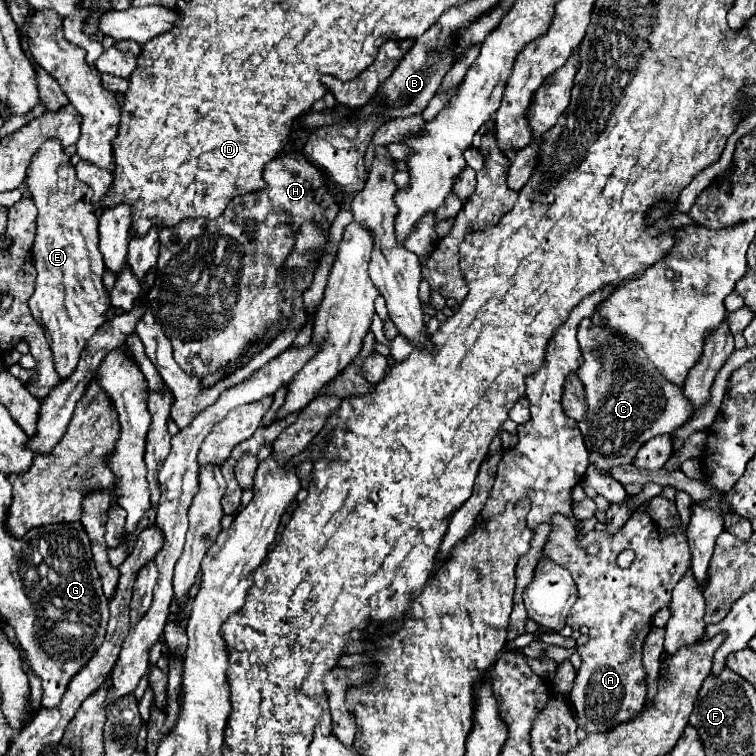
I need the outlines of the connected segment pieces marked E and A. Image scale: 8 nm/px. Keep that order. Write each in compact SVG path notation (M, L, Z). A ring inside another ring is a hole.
M57 137L47 139L31 157L25 183L37 205L37 229L31 251L37 281L35 293L29 299L29 309L47 333L55 371L63 381L77 367L87 341L107 323L105 313L111 309L109 293L103 287L105 265L99 253L97 215L91 203L93 191L77 179L75 167Z
M663 495L639 505L629 521L613 535L599 529L581 535L579 525L573 525L565 515L557 513L551 517L551 533L541 557L565 567L577 585L577 601L566 623L570 627L572 623L589 627L589 641L577 647L583 663L577 669L567 701L573 703L579 727L587 733L609 731L633 719L645 705L647 673L641 663L641 651L651 631L651 617L669 605L671 589L683 577L683 569L687 571L691 567L681 517L675 503ZM593 541L601 545L601 551L591 557L587 555L587 545ZM625 549L635 553L635 561L627 569L621 569L615 559Z

